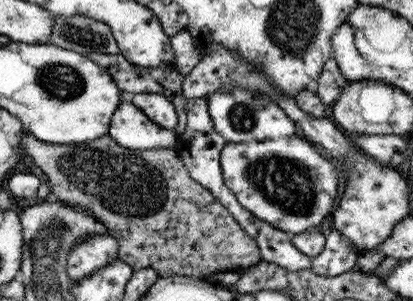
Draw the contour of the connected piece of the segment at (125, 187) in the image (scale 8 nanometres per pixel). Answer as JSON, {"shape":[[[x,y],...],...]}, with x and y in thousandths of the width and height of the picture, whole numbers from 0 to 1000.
{"shape":[[[56,442],[44,488],[133,608],[123,615],[126,645],[143,671],[206,698],[254,751],[257,774],[286,807],[283,857],[322,897],[366,887],[385,924],[416,914],[499,924],[525,900],[579,907],[630,864],[622,804],[588,771],[506,631],[460,595],[421,495],[322,502],[291,488],[254,442],[225,468],[157,482],[104,475]]]}

